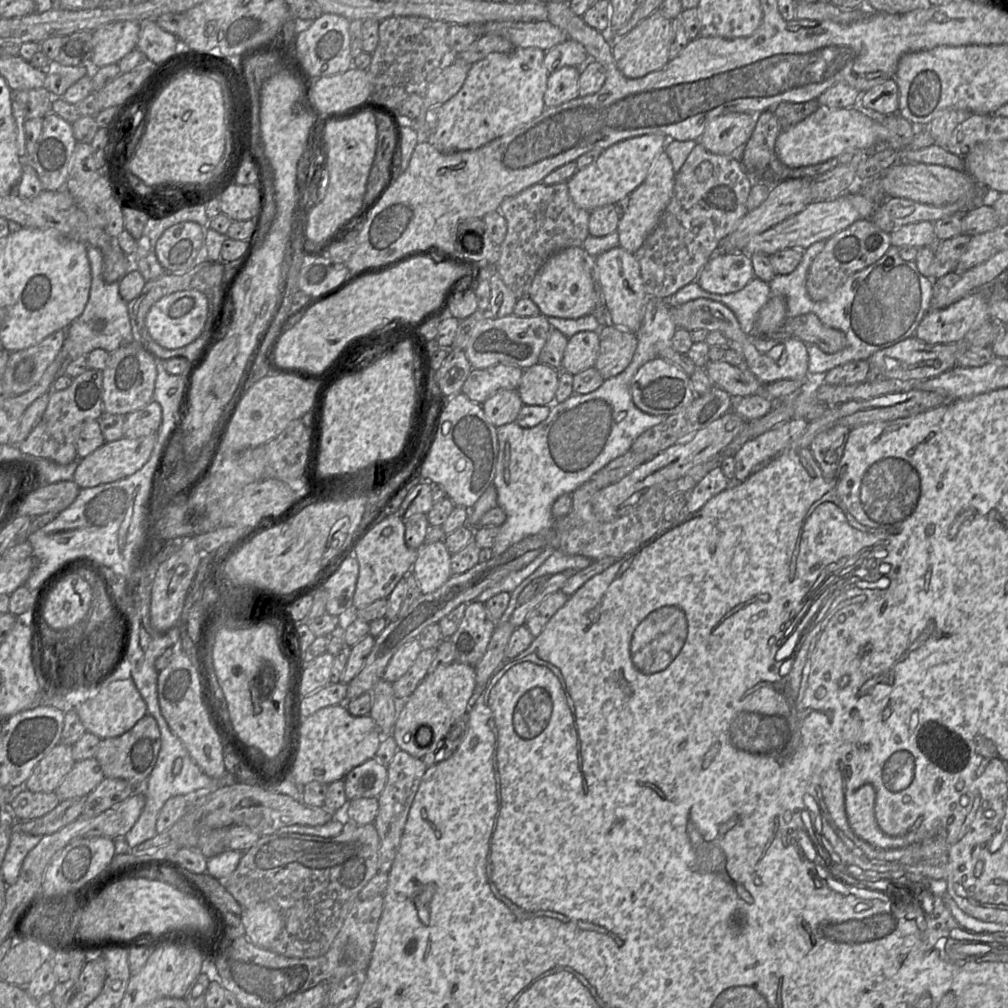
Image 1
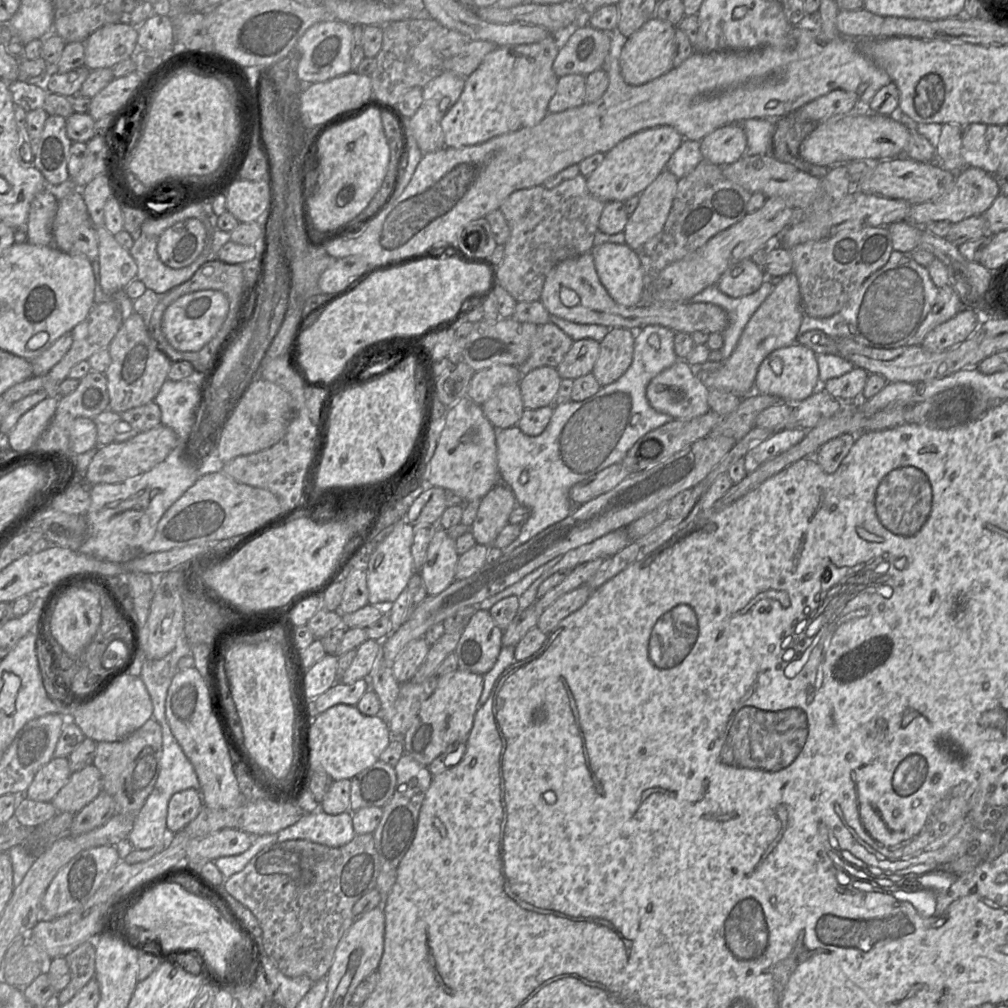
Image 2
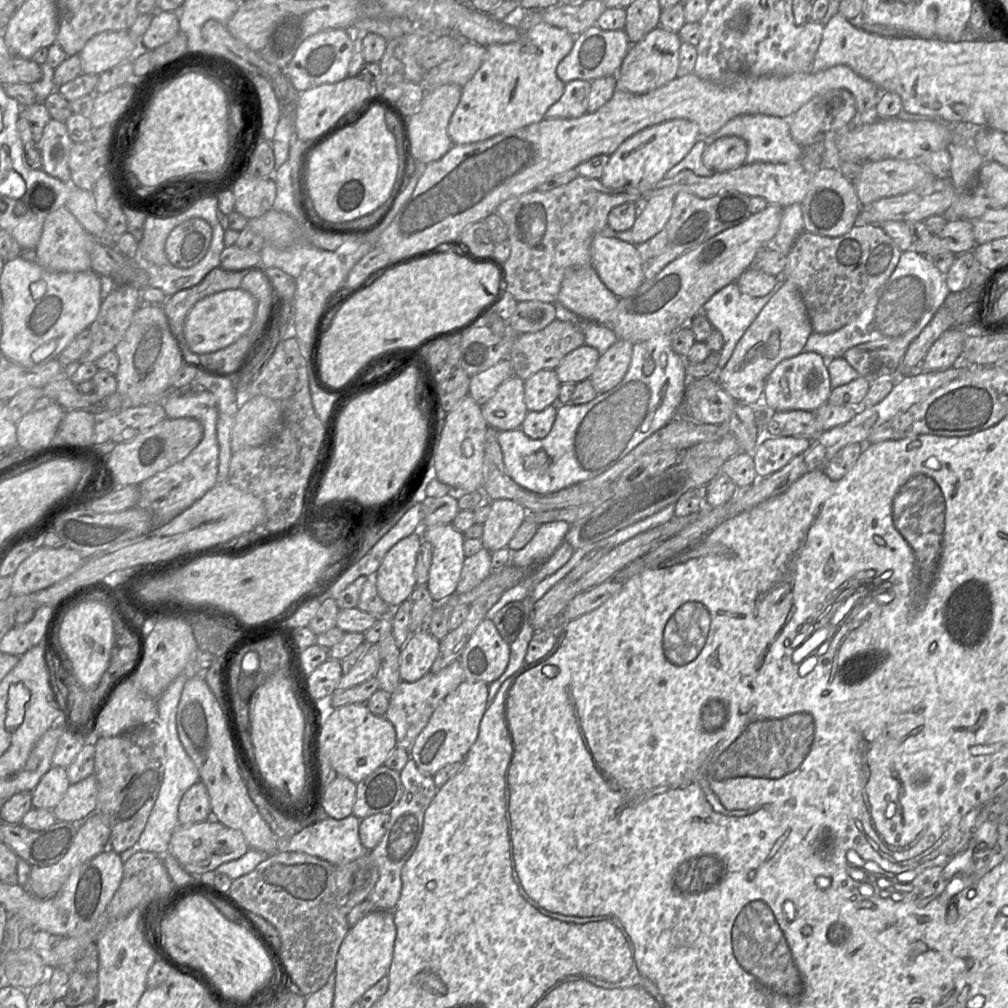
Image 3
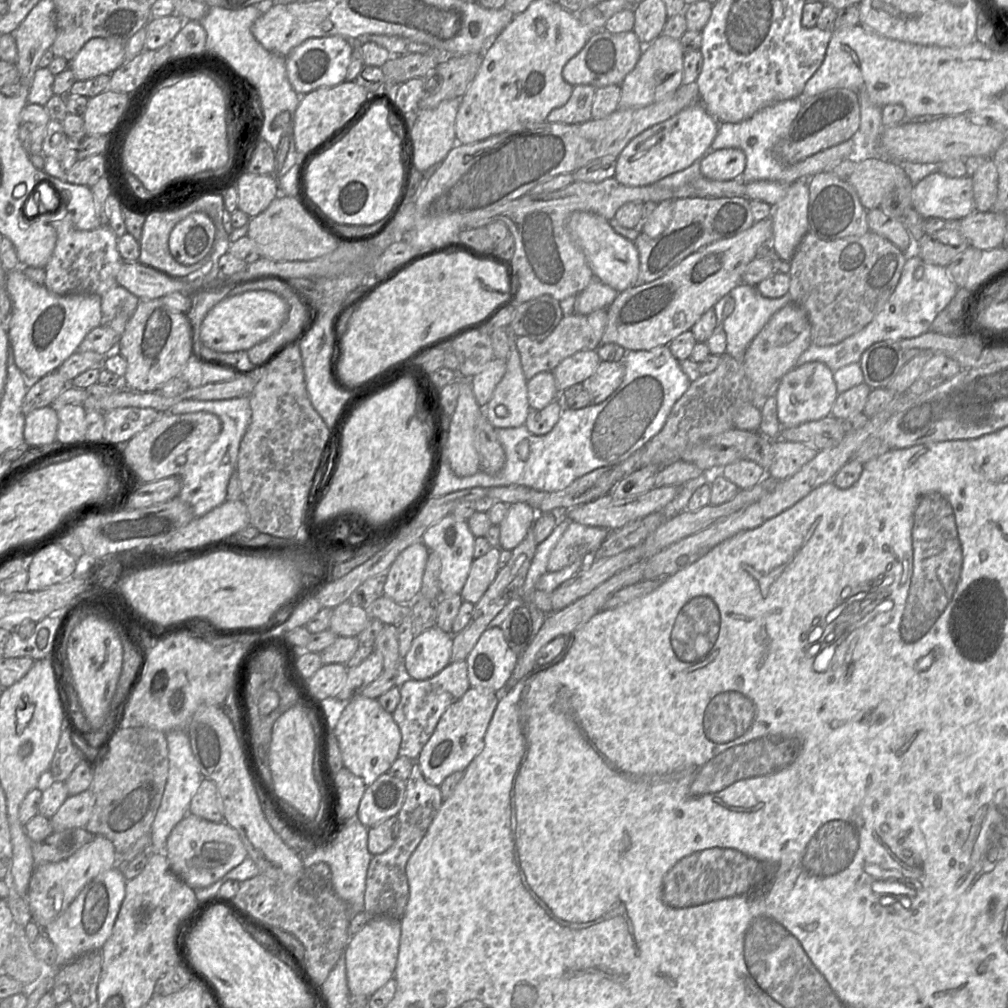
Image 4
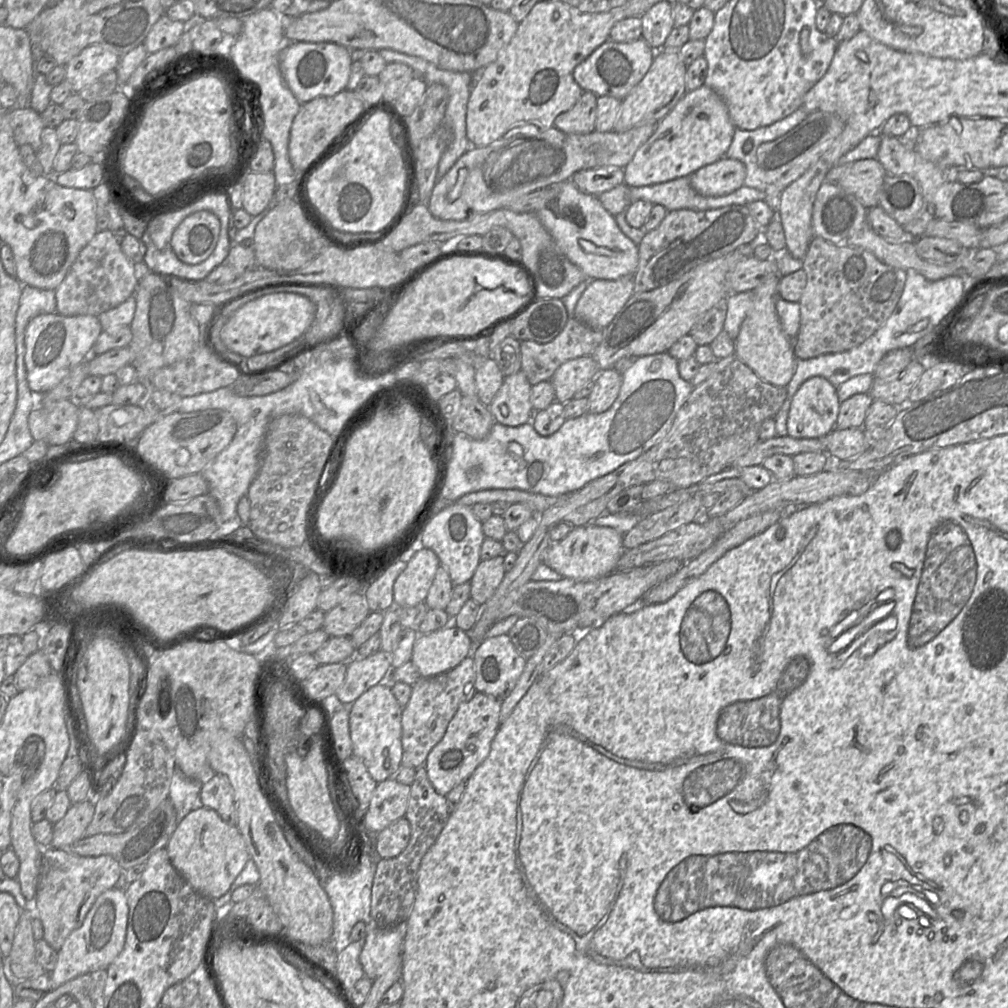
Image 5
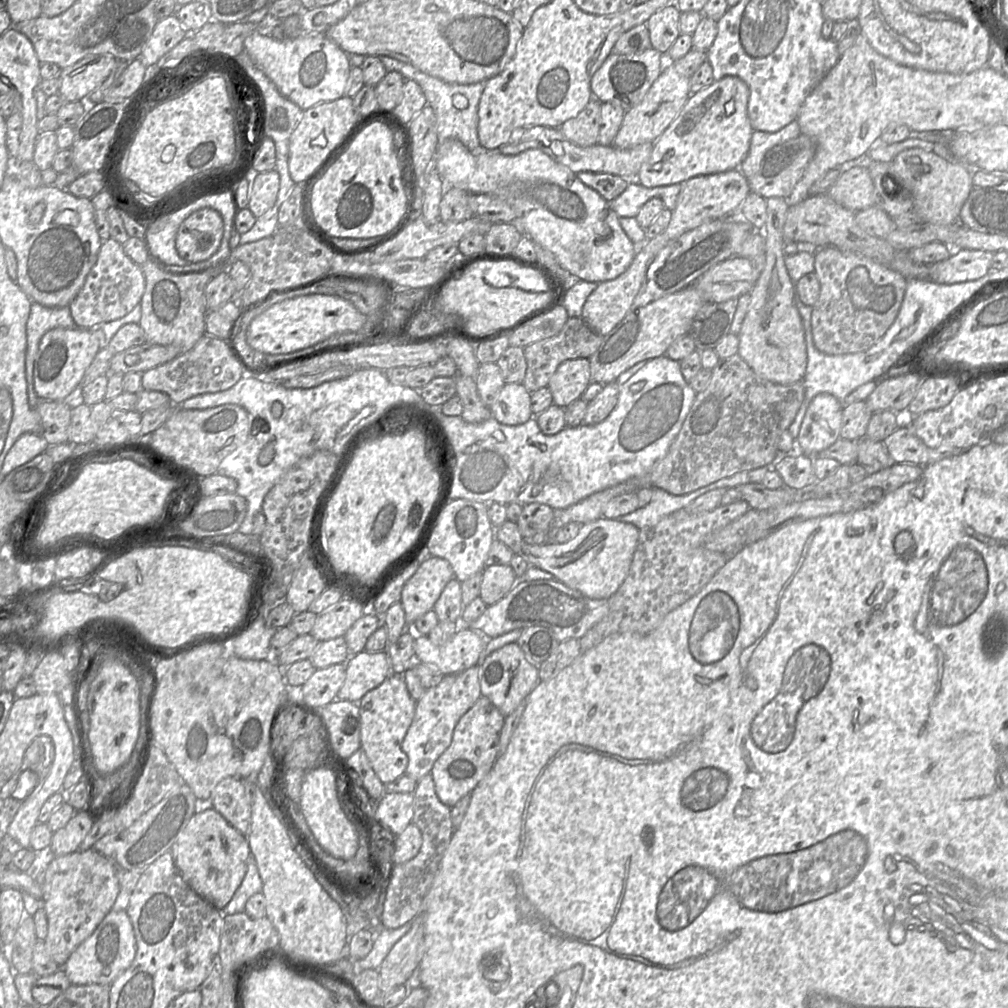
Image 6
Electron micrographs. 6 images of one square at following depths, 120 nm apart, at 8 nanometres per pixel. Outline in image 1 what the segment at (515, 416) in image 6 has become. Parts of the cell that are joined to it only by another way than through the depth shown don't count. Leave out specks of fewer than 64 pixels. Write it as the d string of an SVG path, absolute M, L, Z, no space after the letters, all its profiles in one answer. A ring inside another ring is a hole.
M516 389L499 390L481 404L487 419L495 427L516 421L523 405Z

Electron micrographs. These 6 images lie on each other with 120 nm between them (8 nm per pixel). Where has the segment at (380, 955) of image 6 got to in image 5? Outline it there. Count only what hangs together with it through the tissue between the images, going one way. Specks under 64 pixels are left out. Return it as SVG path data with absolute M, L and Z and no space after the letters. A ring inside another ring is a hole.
M364 939L351 942L343 951L337 954L336 967L333 971L349 994L351 994L357 981L365 975L359 960L363 946Z

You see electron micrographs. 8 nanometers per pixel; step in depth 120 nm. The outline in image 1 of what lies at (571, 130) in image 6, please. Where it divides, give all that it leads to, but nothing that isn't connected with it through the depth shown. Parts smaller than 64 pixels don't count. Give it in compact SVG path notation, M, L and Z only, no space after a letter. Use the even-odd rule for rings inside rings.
M565 66L549 74L543 96L545 107L554 107L579 97L580 69Z

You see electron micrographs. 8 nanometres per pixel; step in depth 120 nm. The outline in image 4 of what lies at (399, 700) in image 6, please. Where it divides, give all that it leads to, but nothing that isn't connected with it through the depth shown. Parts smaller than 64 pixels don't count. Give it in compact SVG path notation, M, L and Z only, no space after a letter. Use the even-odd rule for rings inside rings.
M356 696L346 703L334 734L338 740L343 764L370 786L380 775L387 773L399 756L401 732L392 713L385 711L377 699Z

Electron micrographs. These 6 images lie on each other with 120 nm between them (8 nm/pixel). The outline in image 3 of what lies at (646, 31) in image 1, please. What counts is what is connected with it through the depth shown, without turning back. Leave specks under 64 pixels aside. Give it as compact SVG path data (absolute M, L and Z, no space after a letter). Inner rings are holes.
M660 26L654 28L641 41L631 44L616 73L616 88L641 95L660 88L675 79L678 76L681 43L678 33L668 31Z

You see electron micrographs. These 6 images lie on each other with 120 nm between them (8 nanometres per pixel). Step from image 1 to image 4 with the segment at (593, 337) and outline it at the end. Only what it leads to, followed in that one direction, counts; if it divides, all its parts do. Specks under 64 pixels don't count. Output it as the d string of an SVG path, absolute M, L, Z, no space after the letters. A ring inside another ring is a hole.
M596 350L579 351L560 362L560 364L553 371L558 388L558 398L561 392L572 385L583 384L583 382L587 381L594 374L600 362L601 359Z

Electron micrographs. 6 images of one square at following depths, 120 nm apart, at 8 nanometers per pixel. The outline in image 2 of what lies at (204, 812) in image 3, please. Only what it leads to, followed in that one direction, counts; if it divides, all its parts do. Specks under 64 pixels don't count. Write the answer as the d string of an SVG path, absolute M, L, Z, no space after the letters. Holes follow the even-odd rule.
M187 789L175 793L168 804L167 828L177 833L193 821L204 806L200 791Z

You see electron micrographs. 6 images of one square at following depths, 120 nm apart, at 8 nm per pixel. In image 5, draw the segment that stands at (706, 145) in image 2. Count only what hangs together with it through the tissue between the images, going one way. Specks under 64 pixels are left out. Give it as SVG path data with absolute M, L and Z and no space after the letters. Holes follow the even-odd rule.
M727 156L701 167L691 176L691 187L702 196L725 196L744 185L745 165Z

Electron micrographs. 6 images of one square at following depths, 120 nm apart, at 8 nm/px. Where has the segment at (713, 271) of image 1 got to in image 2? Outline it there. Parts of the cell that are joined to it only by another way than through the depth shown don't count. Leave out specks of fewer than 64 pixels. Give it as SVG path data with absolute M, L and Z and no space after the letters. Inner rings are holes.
M748 258L730 267L716 285L729 297L739 298L756 292L766 277L763 268Z

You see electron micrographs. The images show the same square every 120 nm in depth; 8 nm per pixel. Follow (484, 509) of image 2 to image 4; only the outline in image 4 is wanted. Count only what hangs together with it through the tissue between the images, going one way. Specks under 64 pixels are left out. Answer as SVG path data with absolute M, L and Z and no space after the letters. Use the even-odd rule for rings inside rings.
M514 503L508 506L508 512L499 524L500 548L513 550L527 536L538 512L527 503Z

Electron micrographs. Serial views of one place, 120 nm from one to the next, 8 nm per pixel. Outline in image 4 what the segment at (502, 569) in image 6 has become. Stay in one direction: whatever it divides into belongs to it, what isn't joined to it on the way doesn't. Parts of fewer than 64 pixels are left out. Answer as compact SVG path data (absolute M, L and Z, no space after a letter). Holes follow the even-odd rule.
M492 547L485 555L476 558L460 595L463 601L476 604L484 595L499 571L499 557L501 548Z

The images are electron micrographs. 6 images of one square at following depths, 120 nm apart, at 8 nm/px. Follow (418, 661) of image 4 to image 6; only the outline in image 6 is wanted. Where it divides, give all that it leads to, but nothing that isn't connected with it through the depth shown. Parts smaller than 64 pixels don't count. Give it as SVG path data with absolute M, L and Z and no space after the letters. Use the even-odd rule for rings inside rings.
M461 627L445 644L435 645L426 635L416 635L414 654L418 661L435 665L444 675L459 673L477 665L485 645L481 635Z

